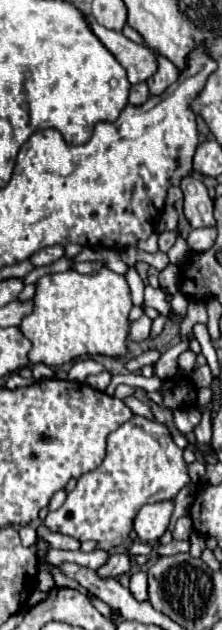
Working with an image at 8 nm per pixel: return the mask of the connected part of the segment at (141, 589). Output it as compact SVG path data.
M134 572L130 576L130 588L132 596L142 602L142 600L148 600L148 584L146 584L146 572Z

